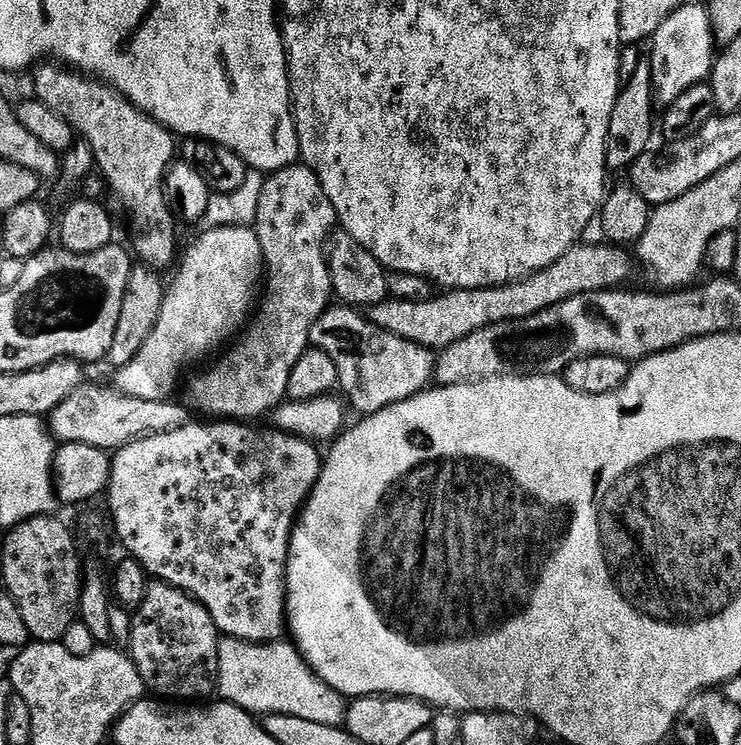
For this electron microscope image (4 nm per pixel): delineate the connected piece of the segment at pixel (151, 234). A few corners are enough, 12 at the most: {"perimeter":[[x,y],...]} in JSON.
{"perimeter":[[59,62],[34,98],[90,146],[128,211],[135,255],[178,260],[164,180],[177,137],[116,88]]}

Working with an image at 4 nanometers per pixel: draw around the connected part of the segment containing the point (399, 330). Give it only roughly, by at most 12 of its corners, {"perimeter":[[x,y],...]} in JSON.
{"perimeter":[[577,243],[513,284],[389,298],[369,320],[439,350],[627,285],[631,251]]}

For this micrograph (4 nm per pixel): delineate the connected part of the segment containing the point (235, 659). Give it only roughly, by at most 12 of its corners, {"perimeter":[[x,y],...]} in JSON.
{"perimeter":[[224,636],[221,701],[335,728],[345,697],[284,638]]}

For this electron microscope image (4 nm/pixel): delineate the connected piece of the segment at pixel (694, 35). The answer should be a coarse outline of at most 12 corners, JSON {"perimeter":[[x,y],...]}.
{"perimeter":[[685,2],[650,41],[661,109],[712,74],[703,3]]}

